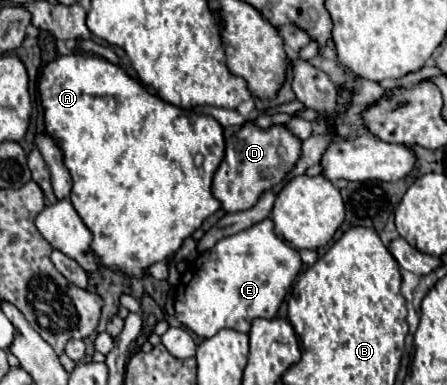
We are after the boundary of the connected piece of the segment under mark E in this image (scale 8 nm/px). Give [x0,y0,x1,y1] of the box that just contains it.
[175,218,303,338]

